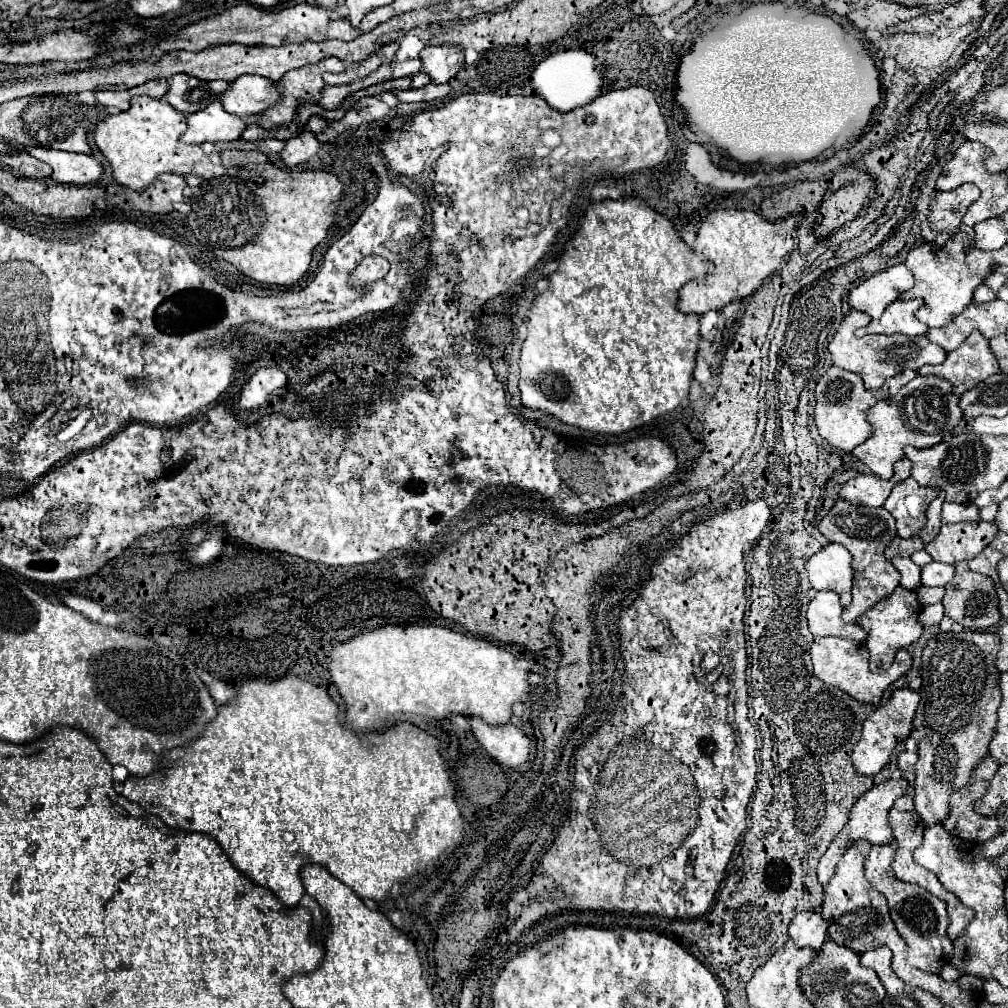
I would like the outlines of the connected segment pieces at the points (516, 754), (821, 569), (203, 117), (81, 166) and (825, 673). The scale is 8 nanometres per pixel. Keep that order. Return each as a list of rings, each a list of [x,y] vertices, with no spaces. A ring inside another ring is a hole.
[[[466,716],[484,750],[506,768],[518,768],[528,760],[528,738],[512,722],[488,724],[478,716]]]
[[[830,542],[814,556],[806,560],[808,578],[814,590],[834,590],[840,596],[840,604],[846,608],[850,604],[850,588],[852,588],[852,566],[850,552]]]
[[[214,100],[204,110],[188,114],[186,120],[188,120],[188,128],[180,136],[184,144],[238,140],[246,130],[244,120],[224,112],[220,100]]]
[[[26,148],[26,152],[42,162],[46,162],[52,168],[50,178],[58,184],[94,184],[102,176],[102,164],[88,154],[76,154],[76,152],[62,152],[52,148]]]
[[[816,638],[812,648],[810,648],[810,654],[812,654],[812,664],[814,664],[814,674],[826,686],[836,686],[842,692],[850,694],[852,698],[856,698],[858,702],[864,702],[864,704],[878,704],[880,698],[882,698],[882,692],[892,682],[896,682],[902,674],[906,674],[910,670],[910,666],[912,666],[912,658],[910,658],[908,650],[898,650],[892,666],[886,672],[872,674],[868,670],[866,646],[862,642],[844,640],[844,638]]]

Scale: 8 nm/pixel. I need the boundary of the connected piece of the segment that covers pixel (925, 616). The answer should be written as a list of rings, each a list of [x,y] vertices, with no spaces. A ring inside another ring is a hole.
[[[938,602],[934,606],[926,606],[922,612],[920,612],[920,622],[924,626],[928,624],[940,624],[940,620],[944,618],[944,606]]]

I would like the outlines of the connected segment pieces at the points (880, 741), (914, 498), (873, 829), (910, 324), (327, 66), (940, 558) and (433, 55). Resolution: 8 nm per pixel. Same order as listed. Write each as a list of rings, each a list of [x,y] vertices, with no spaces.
[[[900,688],[900,690],[896,690],[890,696],[890,700],[884,706],[876,708],[868,716],[868,720],[864,722],[862,740],[856,744],[856,748],[852,752],[852,764],[854,764],[854,770],[858,774],[874,776],[874,774],[878,774],[886,766],[886,762],[888,762],[892,750],[896,748],[896,744],[902,742],[902,740],[906,740],[910,736],[910,732],[912,732],[912,720],[914,720],[918,702],[920,702],[920,694],[916,690]]]
[[[912,476],[892,488],[884,508],[896,518],[896,528],[902,538],[914,536],[926,524],[926,510],[940,494],[938,488],[920,486]]]
[[[890,778],[890,780],[886,780],[886,782],[882,782],[882,784],[874,786],[874,788],[870,788],[864,796],[858,798],[858,802],[854,804],[854,808],[850,810],[846,826],[834,836],[834,840],[828,846],[828,850],[824,852],[824,856],[818,862],[818,880],[820,880],[822,886],[826,886],[828,880],[834,876],[834,868],[840,862],[844,850],[850,848],[850,844],[854,844],[858,840],[868,840],[870,844],[886,844],[886,842],[892,840],[892,828],[888,824],[888,810],[892,808],[892,804],[894,804],[896,798],[904,796],[906,786],[908,786],[908,782],[904,778],[898,778],[898,780]]]
[[[894,300],[878,320],[872,320],[868,326],[858,328],[858,336],[864,334],[906,334],[920,336],[926,334],[928,326],[922,324],[914,314],[922,306],[922,300]]]
[[[324,58],[316,64],[308,64],[296,70],[286,72],[276,84],[280,98],[274,106],[266,108],[264,112],[252,114],[248,122],[262,126],[264,130],[274,128],[274,126],[288,126],[292,122],[292,116],[296,108],[304,102],[316,102],[320,96],[320,88],[324,86],[322,82],[322,72],[342,72],[346,64],[338,58]]]
[[[956,522],[942,524],[938,536],[926,544],[926,550],[936,562],[956,564],[962,560],[972,560],[994,540],[998,526],[994,522]]]
[[[426,46],[422,48],[420,58],[424,62],[422,70],[430,74],[432,82],[442,84],[456,76],[456,72],[464,62],[464,52],[462,48],[456,48],[456,46]]]

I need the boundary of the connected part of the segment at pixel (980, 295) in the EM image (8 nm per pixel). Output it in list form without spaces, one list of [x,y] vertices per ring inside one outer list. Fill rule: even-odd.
[[[980,284],[976,290],[978,290],[978,292],[974,292],[974,302],[976,302],[976,304],[990,302],[990,300],[994,300],[994,298],[996,298],[996,294],[992,292],[992,288],[990,288],[990,286],[986,286],[986,284]]]

